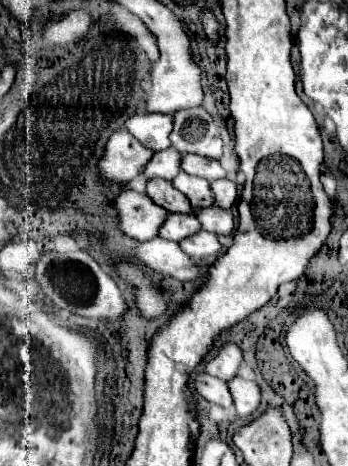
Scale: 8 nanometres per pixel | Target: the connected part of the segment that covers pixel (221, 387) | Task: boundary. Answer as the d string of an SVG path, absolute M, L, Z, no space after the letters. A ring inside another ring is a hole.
M202 373L200 377L196 377L196 391L206 401L216 403L220 407L232 407L232 403L234 403L230 389L228 389L228 383L222 383L220 379L214 379L208 373Z

